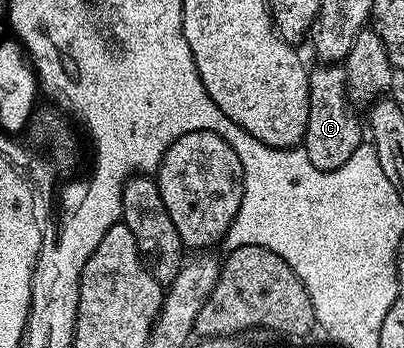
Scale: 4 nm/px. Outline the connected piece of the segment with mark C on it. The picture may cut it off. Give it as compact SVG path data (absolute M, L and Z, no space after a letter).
M318 64L309 71L308 128L304 149L308 160L318 170L335 170L344 165L348 156L364 142L364 126L353 114L352 103L346 96L346 71L338 64Z

